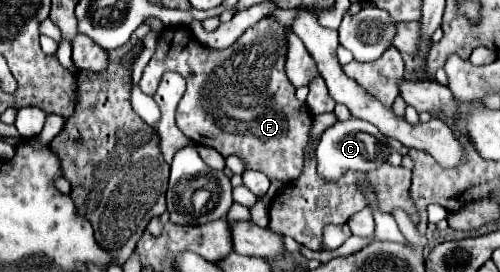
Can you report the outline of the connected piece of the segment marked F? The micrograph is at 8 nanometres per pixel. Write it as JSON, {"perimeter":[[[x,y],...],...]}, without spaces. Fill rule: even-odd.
{"perimeter":[[[262,18],[252,28],[248,28],[230,48],[214,50],[202,46],[188,26],[170,26],[162,32],[156,54],[146,66],[146,94],[152,96],[158,88],[158,82],[166,70],[178,72],[186,80],[186,92],[176,110],[178,128],[196,144],[210,146],[222,156],[236,154],[242,158],[246,170],[260,170],[270,180],[294,182],[304,168],[304,150],[310,142],[312,114],[308,114],[306,102],[296,98],[296,88],[284,72],[286,62],[286,32],[288,28],[280,26],[272,18]]]}

